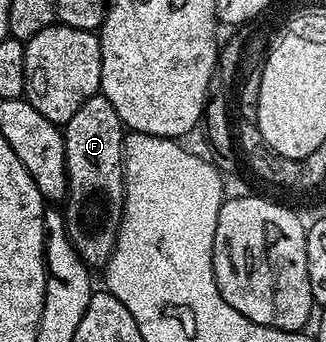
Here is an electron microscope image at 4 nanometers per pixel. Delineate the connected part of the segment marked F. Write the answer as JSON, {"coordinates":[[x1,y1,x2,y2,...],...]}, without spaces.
{"coordinates":[[104,95,88,98,64,125,66,151,66,194,64,215,68,238,91,269,101,269,110,261,122,225,122,207,126,201,124,171,124,125,112,102]]}

